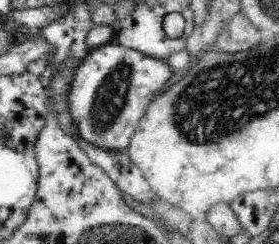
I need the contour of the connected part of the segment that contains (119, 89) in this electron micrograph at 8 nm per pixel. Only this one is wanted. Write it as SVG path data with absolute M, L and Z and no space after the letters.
M115 41L94 47L87 52L79 66L75 68L75 74L73 74L68 90L66 100L68 116L72 118L72 122L76 126L76 136L94 148L113 150L113 152L125 151L130 146L131 138L141 124L141 118L154 96L163 88L163 84L175 80L177 76L170 69L167 59L156 60Z

